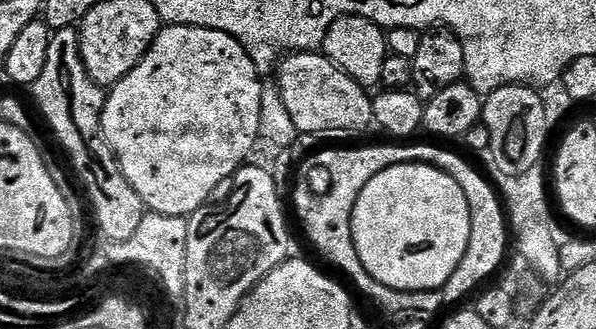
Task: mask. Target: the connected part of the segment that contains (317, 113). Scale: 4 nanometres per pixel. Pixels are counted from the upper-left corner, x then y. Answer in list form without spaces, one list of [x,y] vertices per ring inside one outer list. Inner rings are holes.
[[[319,51],[294,52],[285,55],[280,64],[280,100],[284,103],[284,116],[294,122],[297,133],[309,132],[312,136],[320,136],[323,132],[360,132],[367,124],[373,123],[373,97],[354,78],[350,78],[334,62],[330,62]]]

